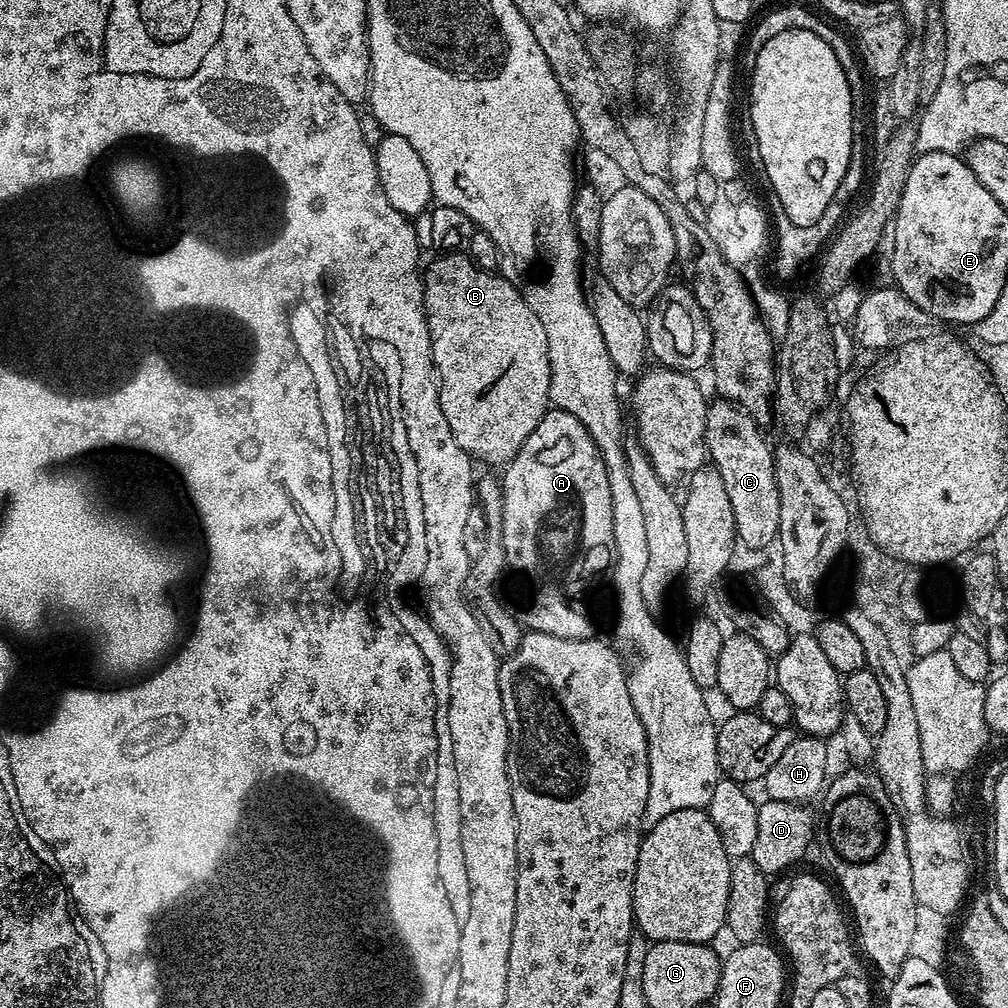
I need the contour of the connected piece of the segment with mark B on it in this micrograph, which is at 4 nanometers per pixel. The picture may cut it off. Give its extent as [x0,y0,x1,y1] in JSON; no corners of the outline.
[422,254,551,465]

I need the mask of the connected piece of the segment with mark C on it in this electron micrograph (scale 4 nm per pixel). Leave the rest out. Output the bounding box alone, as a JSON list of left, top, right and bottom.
[704,399,780,548]

